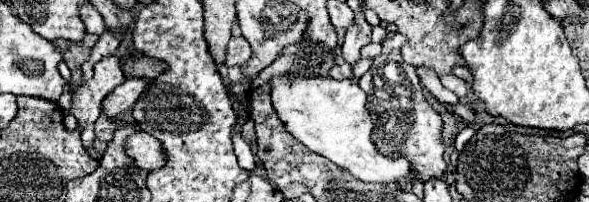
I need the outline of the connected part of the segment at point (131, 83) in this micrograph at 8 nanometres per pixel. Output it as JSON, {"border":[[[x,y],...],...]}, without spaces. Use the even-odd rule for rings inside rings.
{"border":[[[128,78],[122,86],[118,86],[118,90],[114,90],[114,94],[110,94],[106,102],[102,102],[102,110],[106,112],[106,116],[114,118],[132,108],[140,98],[142,90],[148,86],[148,82],[150,80],[146,78]]]}

